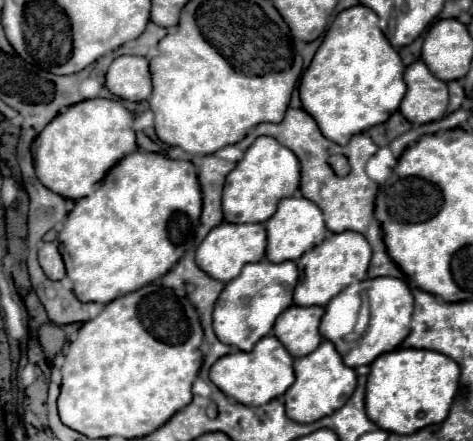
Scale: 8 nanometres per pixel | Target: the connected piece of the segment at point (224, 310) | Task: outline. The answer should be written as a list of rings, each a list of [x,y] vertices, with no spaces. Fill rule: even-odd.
[[[269,260],[247,264],[235,280],[225,284],[221,296],[215,302],[213,330],[217,338],[223,344],[231,344],[243,352],[249,352],[257,340],[271,332],[277,316],[293,304],[293,290],[297,286],[297,280],[299,272],[291,260],[281,264],[273,264]]]

